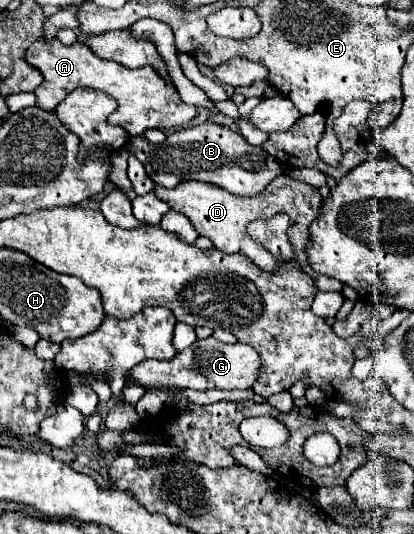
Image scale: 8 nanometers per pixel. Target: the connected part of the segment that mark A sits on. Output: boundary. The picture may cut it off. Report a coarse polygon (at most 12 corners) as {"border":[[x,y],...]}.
{"border":[[55,38],[27,58],[45,78],[37,106],[75,88],[119,102],[109,124],[139,136],[199,112],[153,66],[131,70]]}

